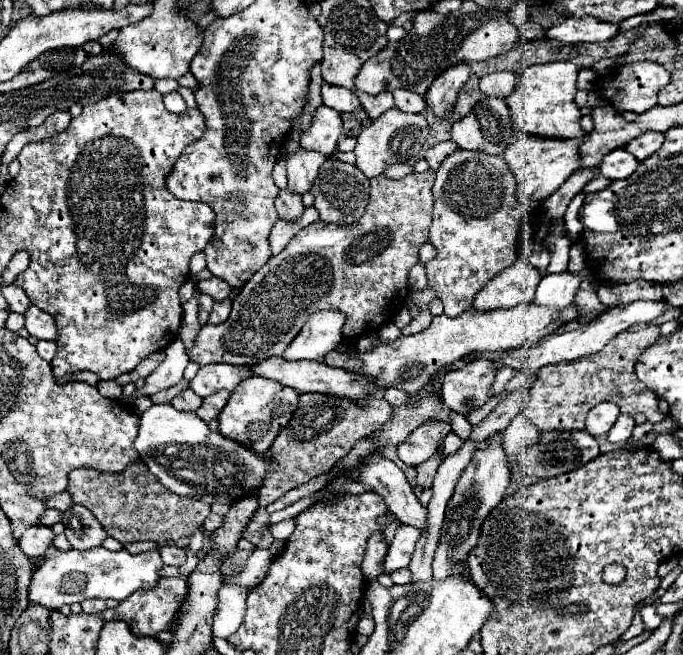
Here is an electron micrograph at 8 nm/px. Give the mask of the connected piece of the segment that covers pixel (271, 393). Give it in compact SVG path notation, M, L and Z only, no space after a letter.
M250 376L248 380L240 382L238 388L232 392L228 404L220 412L220 426L218 430L228 434L234 440L240 440L242 444L252 446L256 452L266 452L274 438L282 432L282 428L290 422L296 404L298 404L298 392L296 388L284 386L276 380L268 380L264 376Z

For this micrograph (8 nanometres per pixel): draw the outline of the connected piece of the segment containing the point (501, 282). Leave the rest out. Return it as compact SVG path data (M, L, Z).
M524 258L494 276L476 296L472 308L478 312L508 308L522 302L532 302L536 284L540 282L540 272L532 268Z

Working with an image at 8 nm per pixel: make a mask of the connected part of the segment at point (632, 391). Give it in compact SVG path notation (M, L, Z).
M646 324L640 328L628 328L620 332L602 352L592 356L582 356L570 362L556 362L548 364L538 370L538 378L532 384L530 398L526 408L522 410L532 424L536 424L538 432L552 432L552 430L584 430L586 414L598 402L614 402L618 404L622 414L644 414L648 422L660 422L666 418L658 412L658 396L644 388L640 380L634 376L634 364L644 350L656 344L660 338L660 328L654 324Z

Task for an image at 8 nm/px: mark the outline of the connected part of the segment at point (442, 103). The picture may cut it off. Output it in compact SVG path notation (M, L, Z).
M458 62L434 78L432 86L426 92L426 102L432 106L436 116L444 116L446 112L452 110L456 94L468 80L468 76L470 76L470 64Z

